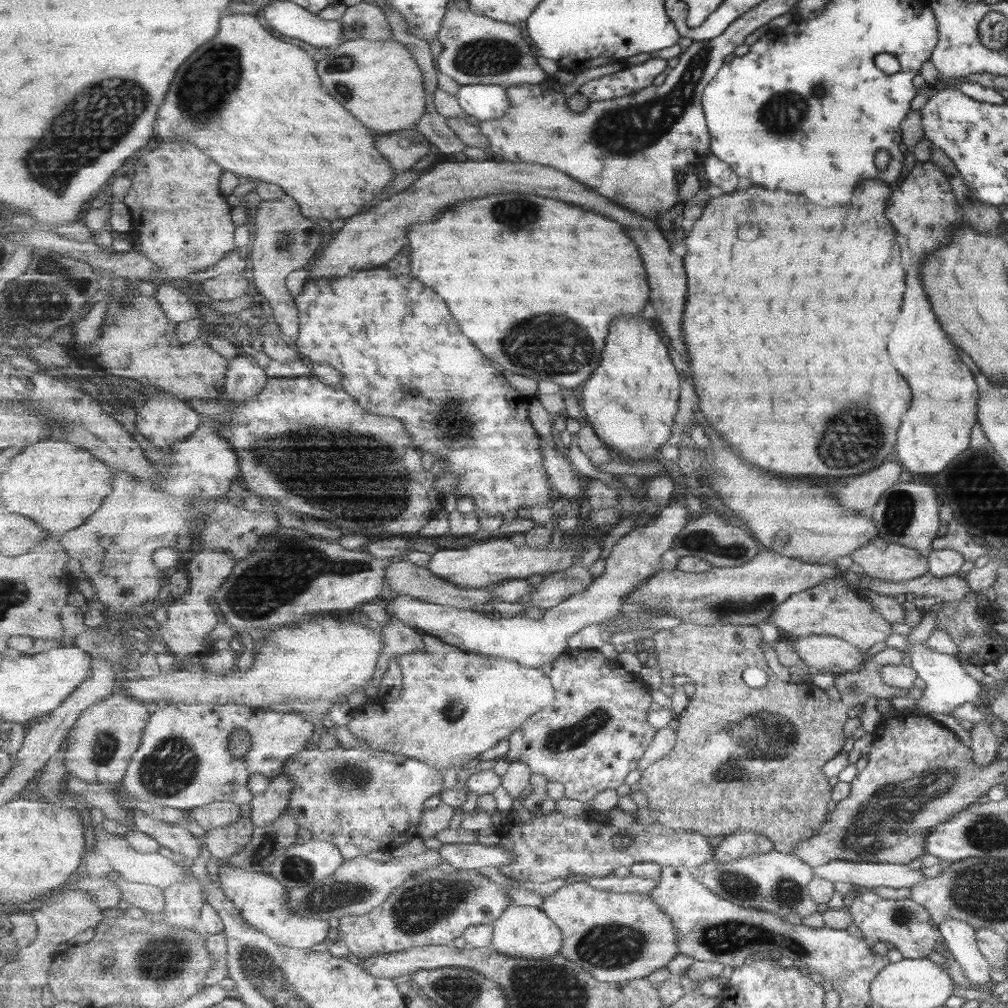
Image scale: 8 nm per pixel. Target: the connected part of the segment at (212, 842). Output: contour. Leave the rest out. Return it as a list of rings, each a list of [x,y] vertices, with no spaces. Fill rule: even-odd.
[[[242,817],[231,826],[208,831],[203,842],[216,858],[228,859],[246,849],[246,845],[253,840],[255,830],[253,817]]]

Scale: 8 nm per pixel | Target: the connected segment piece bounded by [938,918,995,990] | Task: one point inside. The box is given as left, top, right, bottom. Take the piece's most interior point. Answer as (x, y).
(960, 938)

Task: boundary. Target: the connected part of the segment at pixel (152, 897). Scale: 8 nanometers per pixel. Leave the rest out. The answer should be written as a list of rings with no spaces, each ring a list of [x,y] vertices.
[[[116,870],[108,874],[107,877],[110,880],[114,880],[120,886],[120,890],[124,894],[124,900],[128,900],[130,904],[134,904],[136,908],[152,912],[152,915],[161,915],[164,912],[168,900],[166,900],[164,891],[158,888],[158,886],[128,880]]]

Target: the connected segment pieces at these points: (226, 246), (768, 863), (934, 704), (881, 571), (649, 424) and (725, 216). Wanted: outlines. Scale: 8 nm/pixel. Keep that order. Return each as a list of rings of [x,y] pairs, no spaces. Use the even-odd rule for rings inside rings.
[[[190,141],[162,142],[156,150],[144,154],[136,167],[132,187],[123,200],[133,215],[134,231],[139,236],[139,250],[159,269],[159,277],[191,281],[192,276],[217,266],[228,254],[238,250],[237,228],[232,204],[222,192],[225,167],[216,162],[202,147]]]
[[[772,850],[764,854],[753,854],[752,857],[736,858],[726,864],[708,861],[702,866],[701,881],[714,894],[721,895],[723,899],[729,899],[738,906],[764,910],[782,918],[787,918],[790,914],[802,918],[818,913],[818,903],[808,891],[808,884],[813,877],[813,867],[793,853],[784,854]]]
[[[892,633],[885,640],[887,647],[892,647],[902,651],[902,654],[909,652],[911,667],[918,674],[918,678],[926,683],[924,696],[917,703],[918,708],[925,713],[938,713],[951,716],[958,706],[966,702],[983,705],[987,699],[989,692],[981,682],[973,679],[962,667],[956,656],[953,654],[939,653],[932,650],[925,642],[910,642],[908,636]]]
[[[874,537],[874,539],[870,539],[866,545],[852,551],[850,558],[852,558],[856,564],[860,564],[864,573],[869,577],[892,582],[912,580],[922,576],[922,574],[929,570],[927,557],[922,556],[920,552],[910,550],[910,548],[906,548],[906,546],[902,546],[898,543],[887,543],[880,537]]]
[[[620,316],[610,328],[602,366],[584,384],[586,419],[614,452],[636,460],[660,458],[664,444],[672,438],[676,414],[680,412],[680,374],[664,344],[661,327],[640,316]]]
[[[864,180],[858,186],[860,190],[856,190],[856,194],[862,194],[862,206],[860,206],[860,200],[856,200],[856,204],[848,204],[842,208],[840,206],[824,208],[814,204],[806,204],[806,208],[788,206],[786,196],[774,198],[774,192],[758,186],[736,190],[732,194],[722,193],[724,196],[708,199],[708,206],[702,212],[700,222],[696,224],[692,236],[688,238],[690,254],[686,256],[686,268],[690,274],[690,298],[686,304],[684,334],[686,334],[690,364],[692,364],[694,386],[702,400],[700,408],[706,424],[716,432],[720,432],[720,438],[724,438],[744,462],[750,462],[750,466],[758,470],[776,472],[792,478],[822,480],[822,478],[862,475],[872,468],[878,468],[886,460],[894,458],[896,430],[900,426],[904,412],[910,406],[910,388],[900,378],[900,374],[894,372],[894,366],[886,352],[886,340],[902,310],[902,296],[904,296],[906,284],[904,284],[904,270],[900,268],[898,242],[894,238],[894,230],[890,222],[884,216],[886,198],[892,193],[890,185],[881,180]],[[744,220],[758,224],[758,238],[754,242],[738,238],[738,226]]]

